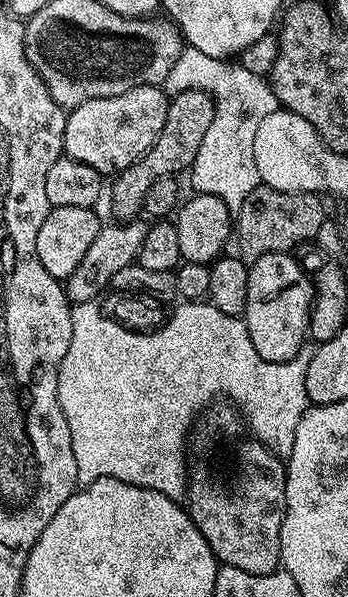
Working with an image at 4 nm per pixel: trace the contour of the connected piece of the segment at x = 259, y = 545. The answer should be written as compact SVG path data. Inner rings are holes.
M213 425L196 426L191 437L192 458L187 469L187 508L189 517L203 531L203 539L211 547L221 565L239 567L239 571L247 571L251 575L267 575L278 572L281 564L281 548L279 547L279 531L281 520L285 514L285 465L272 449L262 445L256 439L241 441L222 461L208 461L201 457L208 451L209 445L217 445L221 437Z

